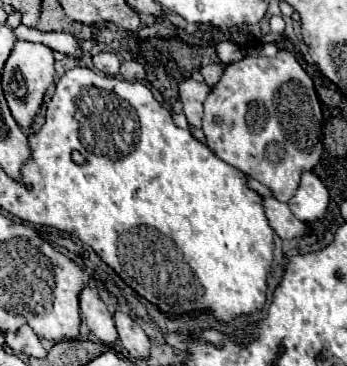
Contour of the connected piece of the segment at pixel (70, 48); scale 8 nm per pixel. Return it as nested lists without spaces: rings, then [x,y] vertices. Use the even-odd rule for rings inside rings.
[[[25,26],[17,28],[17,36],[21,40],[31,40],[31,42],[41,42],[47,48],[61,52],[65,56],[71,56],[75,60],[83,58],[83,50],[81,44],[75,36],[71,36],[69,32],[39,32],[39,30],[29,30]]]

